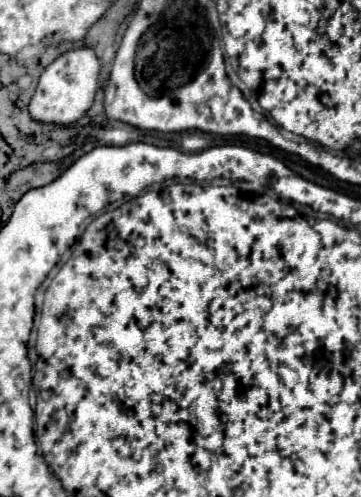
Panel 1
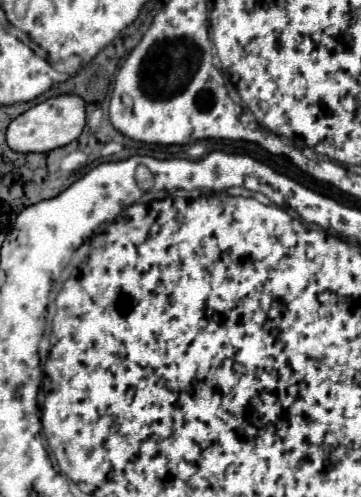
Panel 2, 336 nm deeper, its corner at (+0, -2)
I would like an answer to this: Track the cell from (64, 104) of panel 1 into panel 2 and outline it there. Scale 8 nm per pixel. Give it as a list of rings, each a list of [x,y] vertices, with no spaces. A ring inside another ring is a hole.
[[[60,94],[34,104],[24,114],[14,118],[6,132],[6,142],[16,152],[50,152],[66,146],[82,134],[86,122],[86,102],[76,94]]]

